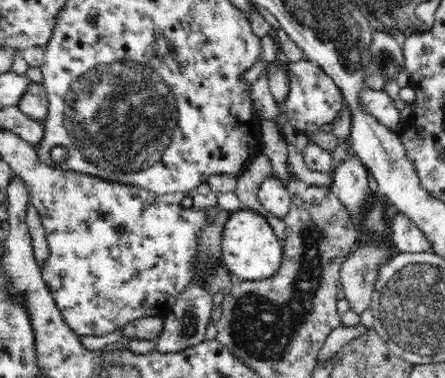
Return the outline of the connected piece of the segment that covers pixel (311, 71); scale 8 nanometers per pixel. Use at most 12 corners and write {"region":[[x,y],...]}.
{"region":[[310,59],[287,65],[278,103],[296,133],[318,131],[344,106],[333,79]]}

